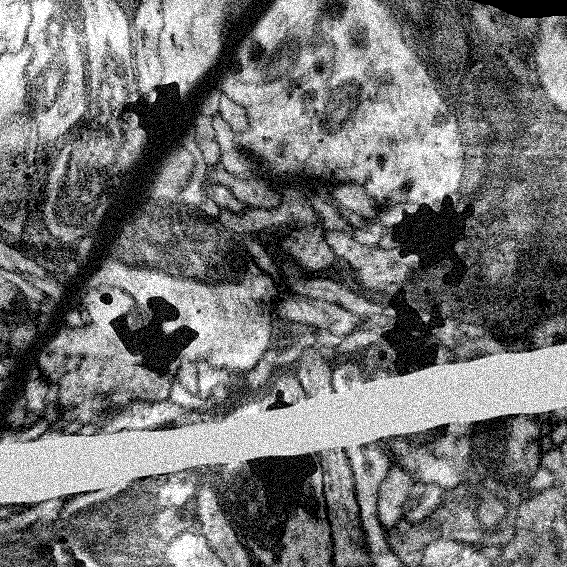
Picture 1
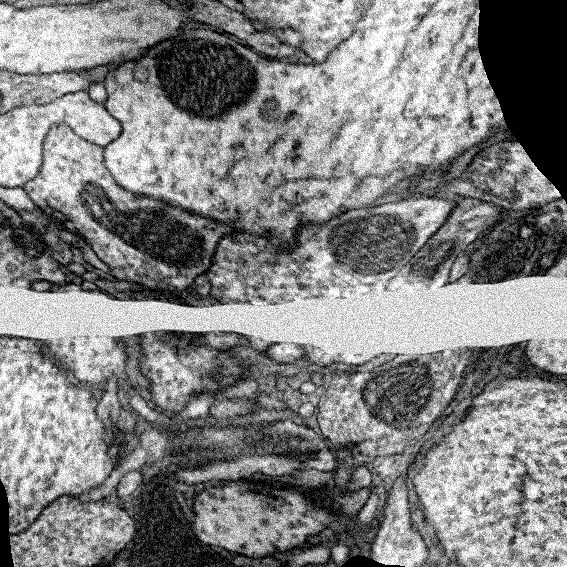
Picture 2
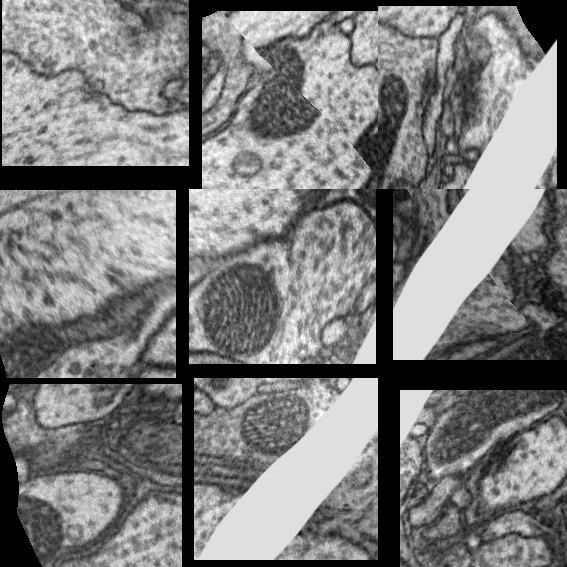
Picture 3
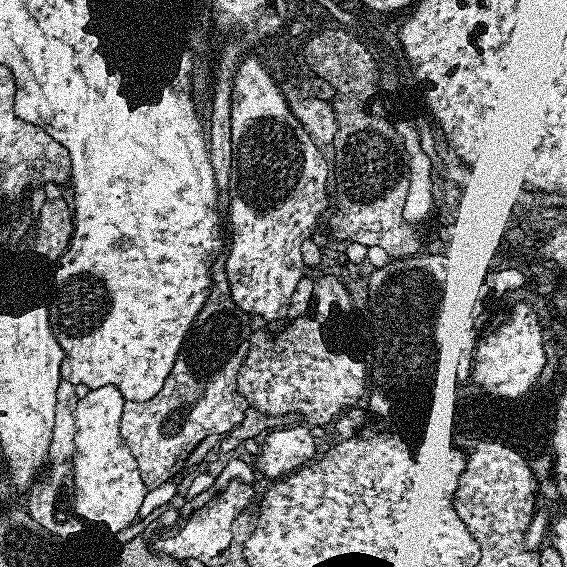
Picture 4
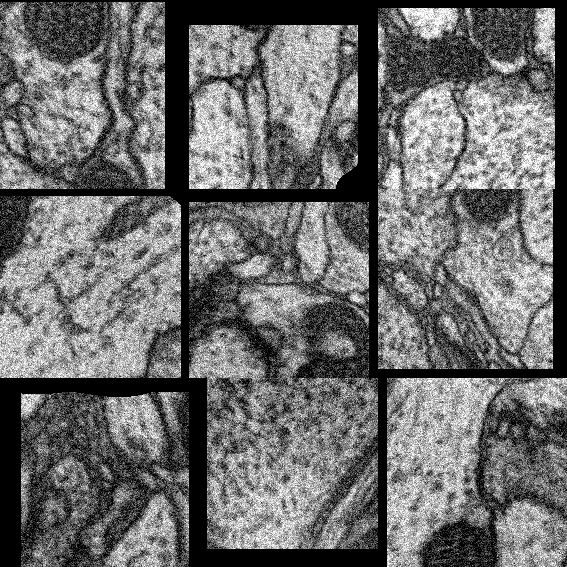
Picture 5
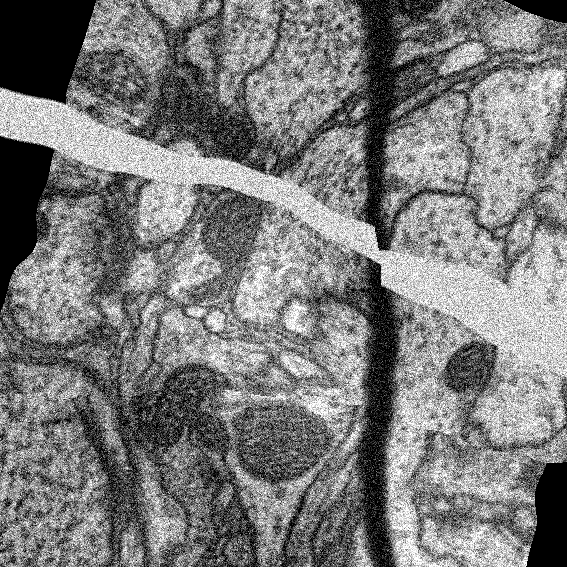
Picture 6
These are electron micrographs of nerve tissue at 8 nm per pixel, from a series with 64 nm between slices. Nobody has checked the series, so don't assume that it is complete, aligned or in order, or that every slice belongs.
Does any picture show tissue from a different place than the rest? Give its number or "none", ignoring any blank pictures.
1

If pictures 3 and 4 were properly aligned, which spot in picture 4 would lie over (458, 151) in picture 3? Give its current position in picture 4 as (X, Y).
(240, 467)

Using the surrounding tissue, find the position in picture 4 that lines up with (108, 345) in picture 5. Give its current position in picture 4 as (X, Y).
(59, 89)

